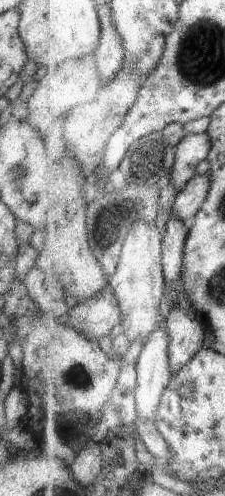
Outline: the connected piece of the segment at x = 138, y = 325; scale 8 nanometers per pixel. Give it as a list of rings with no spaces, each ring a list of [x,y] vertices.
[[[145,219],[135,223],[126,237],[119,269],[113,277],[110,277],[111,289],[115,291],[115,297],[119,299],[121,305],[125,335],[132,341],[139,341],[139,339],[145,339],[145,342],[149,341],[155,329],[166,319],[161,313],[163,299],[168,297],[167,285],[165,285],[167,279],[164,267],[163,240],[164,235],[157,229],[156,223],[147,223]]]

